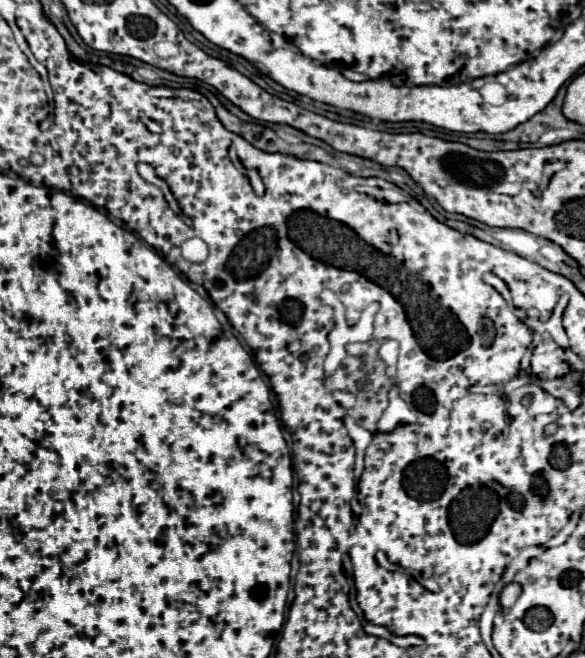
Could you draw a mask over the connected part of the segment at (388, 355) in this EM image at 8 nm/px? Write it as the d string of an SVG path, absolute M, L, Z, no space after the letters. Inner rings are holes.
M388 341L382 349L380 349L380 357L384 359L384 363L388 363L388 375L394 373L394 365L396 365L396 357L398 357L398 343L396 341Z

